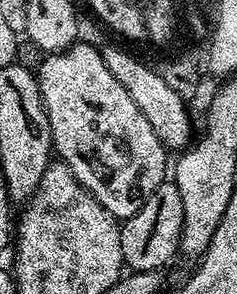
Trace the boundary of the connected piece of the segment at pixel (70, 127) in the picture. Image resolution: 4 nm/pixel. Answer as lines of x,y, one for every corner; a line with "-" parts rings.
84,40
76,41
74,46
58,52
51,52
40,66
37,66
39,91
43,97
43,106
47,109
51,125
51,140
58,161
67,165
81,185
120,220
133,216
145,204
148,196
169,174
169,157
163,141
153,132
149,120
133,104
133,96
109,72
100,47
90,46

